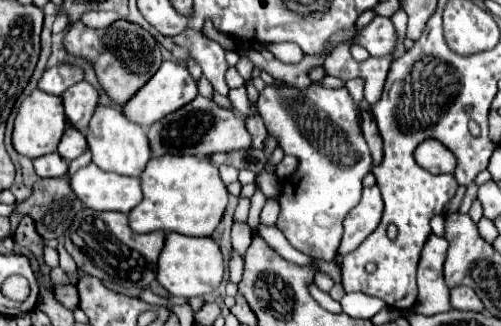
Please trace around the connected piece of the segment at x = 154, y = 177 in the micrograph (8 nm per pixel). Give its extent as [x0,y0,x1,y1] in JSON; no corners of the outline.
[129,154,229,236]

